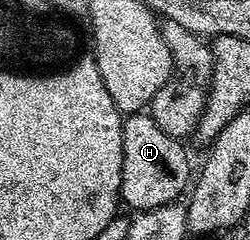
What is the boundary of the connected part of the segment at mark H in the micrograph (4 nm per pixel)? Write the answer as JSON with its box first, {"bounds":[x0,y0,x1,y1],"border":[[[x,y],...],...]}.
{"bounds":[119,113,193,212],"border":[[[131,113],[123,119],[123,168],[121,169],[121,189],[119,190],[122,202],[135,207],[136,212],[151,211],[166,203],[174,203],[180,198],[179,194],[186,192],[189,180],[193,175],[193,167],[187,164],[187,151],[180,140],[169,137],[157,121],[153,121],[150,114]]]}

